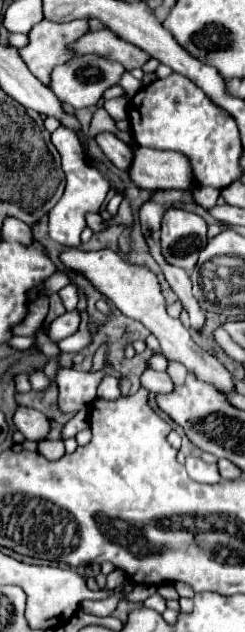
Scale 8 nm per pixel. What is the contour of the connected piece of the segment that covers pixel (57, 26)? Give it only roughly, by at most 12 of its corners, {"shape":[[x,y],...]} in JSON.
{"shape":[[43,19],[20,57],[50,87],[52,69],[74,57],[87,19]]}

